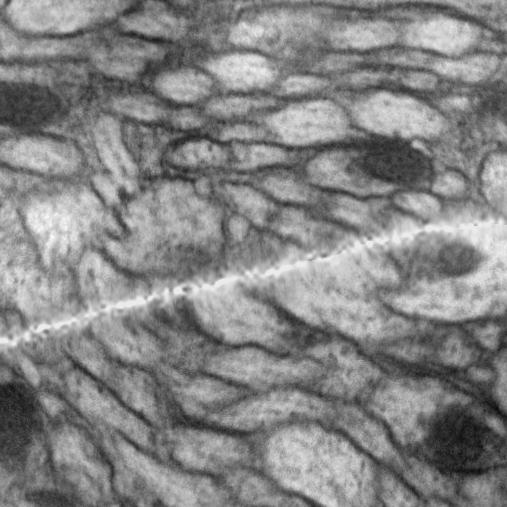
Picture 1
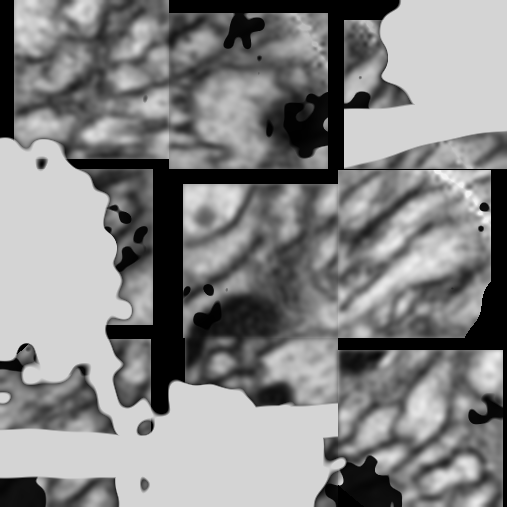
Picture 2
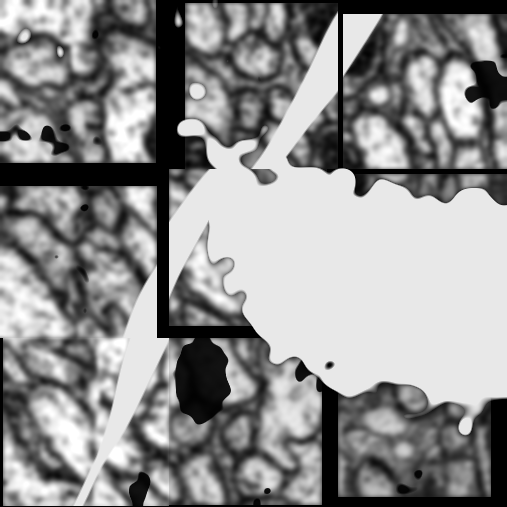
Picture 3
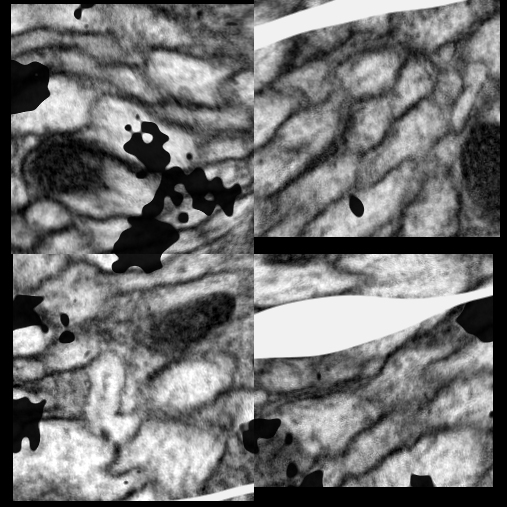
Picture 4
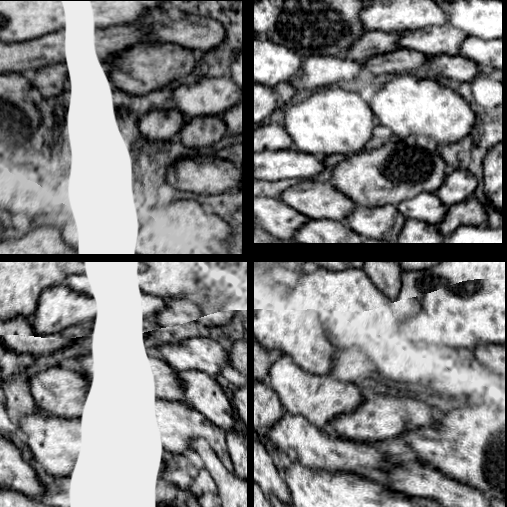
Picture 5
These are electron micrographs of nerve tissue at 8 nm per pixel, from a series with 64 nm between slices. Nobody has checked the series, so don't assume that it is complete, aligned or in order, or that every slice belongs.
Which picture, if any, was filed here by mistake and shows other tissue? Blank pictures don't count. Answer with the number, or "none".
none

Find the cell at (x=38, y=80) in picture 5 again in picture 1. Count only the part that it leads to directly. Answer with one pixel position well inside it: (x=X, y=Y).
(x=78, y=73)

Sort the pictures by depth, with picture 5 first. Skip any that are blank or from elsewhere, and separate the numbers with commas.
5, 2, 1, 4, 3

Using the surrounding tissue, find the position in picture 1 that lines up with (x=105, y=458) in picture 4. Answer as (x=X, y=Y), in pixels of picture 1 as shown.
(x=124, y=219)

